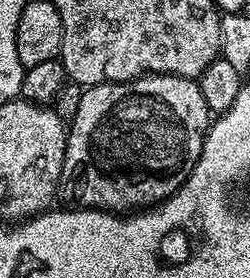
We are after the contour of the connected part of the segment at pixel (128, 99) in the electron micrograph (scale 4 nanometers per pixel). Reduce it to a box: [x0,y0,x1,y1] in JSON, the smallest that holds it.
[58,73,209,213]

